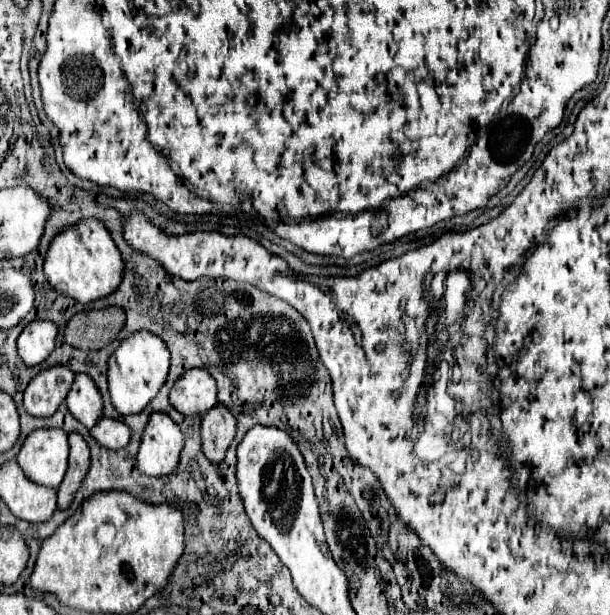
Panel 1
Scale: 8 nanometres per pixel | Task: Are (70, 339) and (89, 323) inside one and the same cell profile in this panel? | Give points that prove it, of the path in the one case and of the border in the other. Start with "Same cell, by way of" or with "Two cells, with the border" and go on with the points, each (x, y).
Same cell, by way of (81, 329)

